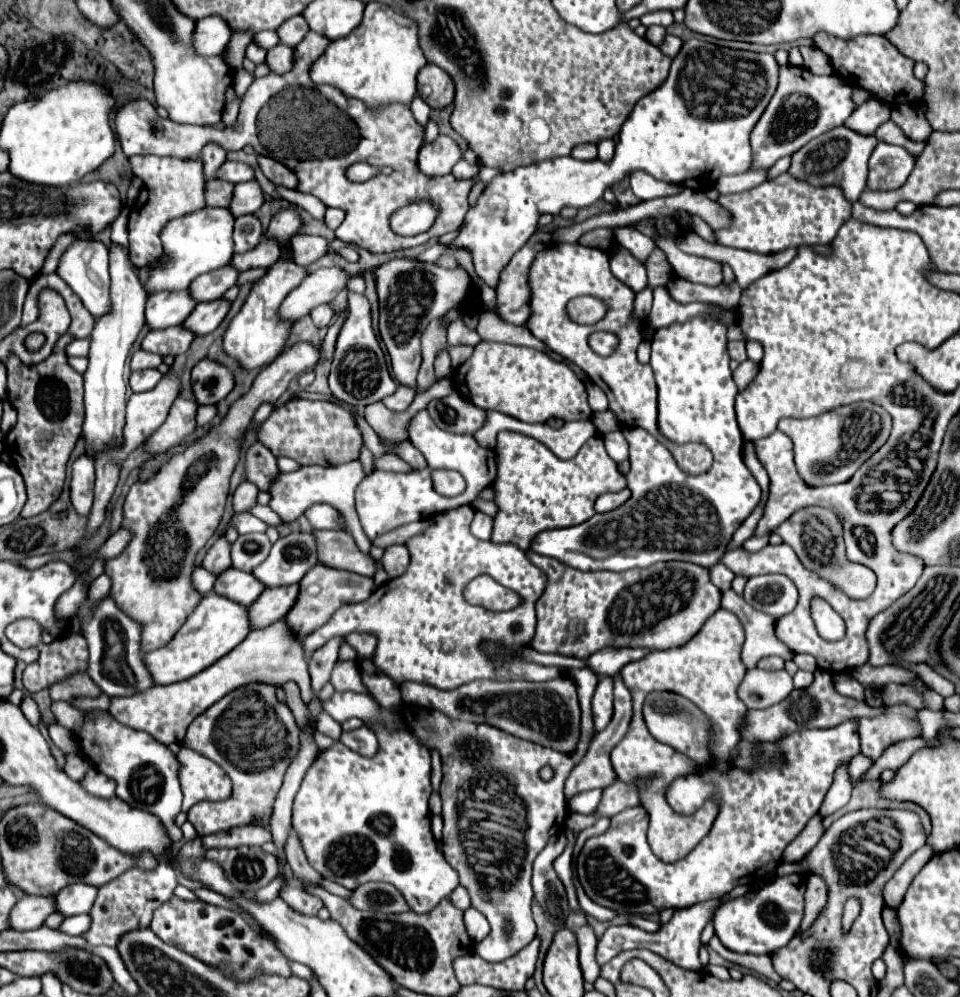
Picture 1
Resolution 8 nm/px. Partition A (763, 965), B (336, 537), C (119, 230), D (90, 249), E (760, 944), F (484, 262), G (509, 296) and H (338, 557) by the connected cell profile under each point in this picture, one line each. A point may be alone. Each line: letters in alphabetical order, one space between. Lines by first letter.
A
B H
C
D
E
F
G

